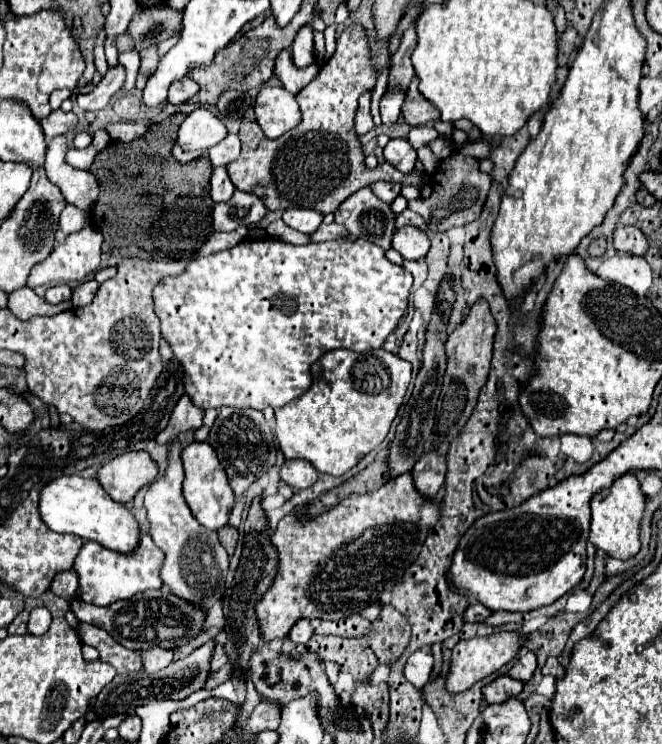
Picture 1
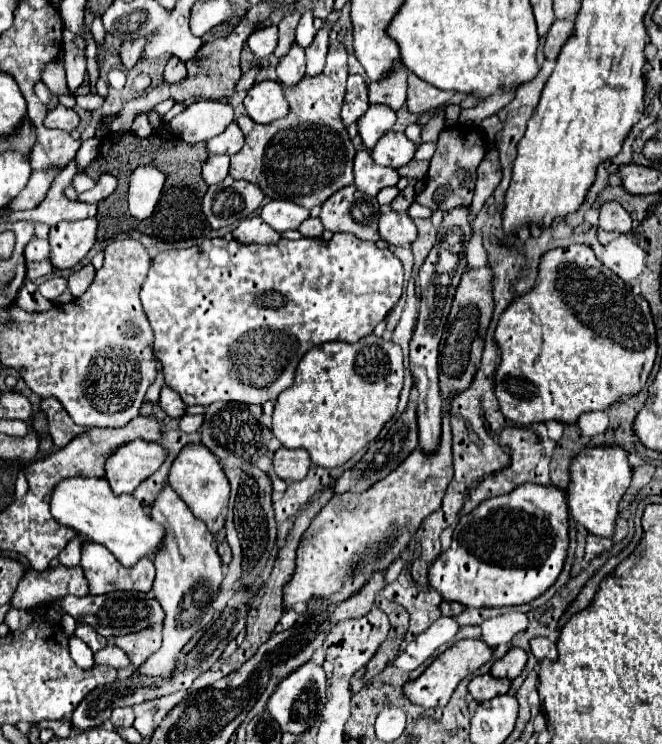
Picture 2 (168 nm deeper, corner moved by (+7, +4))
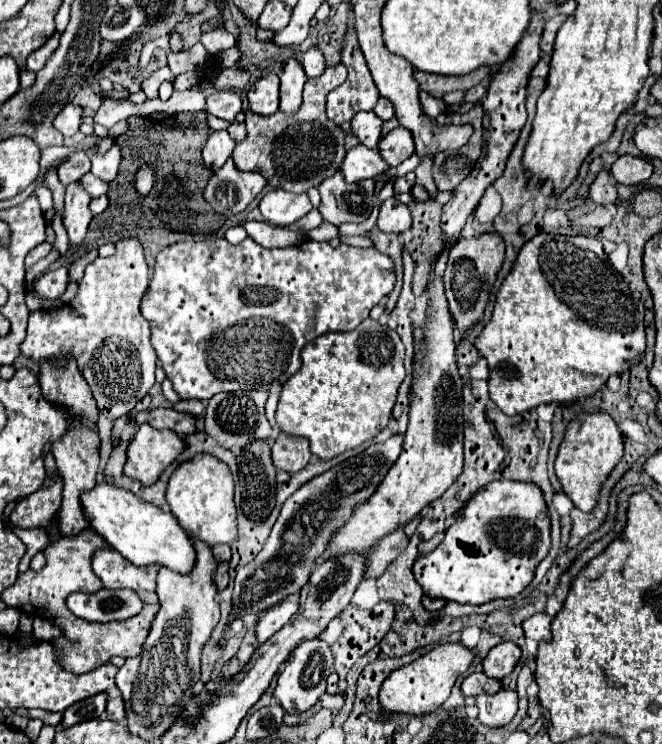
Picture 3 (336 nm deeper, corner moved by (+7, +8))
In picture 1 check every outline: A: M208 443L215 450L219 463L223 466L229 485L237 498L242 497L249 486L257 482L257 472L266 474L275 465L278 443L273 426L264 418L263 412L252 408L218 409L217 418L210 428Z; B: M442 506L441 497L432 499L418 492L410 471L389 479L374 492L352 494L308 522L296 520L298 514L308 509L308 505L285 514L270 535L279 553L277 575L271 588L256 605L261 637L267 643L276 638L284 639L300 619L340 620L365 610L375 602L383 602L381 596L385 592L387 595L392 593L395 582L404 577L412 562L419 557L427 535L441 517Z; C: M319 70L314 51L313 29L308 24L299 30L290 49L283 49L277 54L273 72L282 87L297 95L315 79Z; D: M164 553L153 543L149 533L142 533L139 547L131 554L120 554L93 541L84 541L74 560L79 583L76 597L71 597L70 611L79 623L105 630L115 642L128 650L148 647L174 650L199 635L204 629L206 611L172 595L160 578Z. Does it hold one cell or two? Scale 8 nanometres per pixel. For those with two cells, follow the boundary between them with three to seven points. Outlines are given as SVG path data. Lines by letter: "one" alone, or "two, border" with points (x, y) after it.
A: one
B: one
C: two, border (290, 49), (289, 58), (299, 68), (315, 63)
D: two, border (162, 584), (160, 587), (145, 589), (107, 605), (97, 605), (76, 597)

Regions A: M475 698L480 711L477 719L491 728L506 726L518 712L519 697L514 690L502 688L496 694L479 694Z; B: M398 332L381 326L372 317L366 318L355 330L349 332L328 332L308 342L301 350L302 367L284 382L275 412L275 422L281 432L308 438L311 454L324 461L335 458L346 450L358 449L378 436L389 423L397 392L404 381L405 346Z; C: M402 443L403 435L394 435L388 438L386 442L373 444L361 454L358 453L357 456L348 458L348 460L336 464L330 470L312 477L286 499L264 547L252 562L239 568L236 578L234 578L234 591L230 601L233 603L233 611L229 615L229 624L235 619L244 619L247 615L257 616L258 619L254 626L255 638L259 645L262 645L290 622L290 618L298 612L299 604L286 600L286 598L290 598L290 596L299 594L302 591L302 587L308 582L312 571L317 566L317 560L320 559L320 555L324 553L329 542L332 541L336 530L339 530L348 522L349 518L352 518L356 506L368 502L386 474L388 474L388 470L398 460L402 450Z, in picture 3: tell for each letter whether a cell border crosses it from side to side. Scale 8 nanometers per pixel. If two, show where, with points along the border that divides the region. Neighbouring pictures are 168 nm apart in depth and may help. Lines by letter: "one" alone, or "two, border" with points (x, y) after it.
A: one
B: one
C: two, border (285, 600), (265, 609), (257, 617)

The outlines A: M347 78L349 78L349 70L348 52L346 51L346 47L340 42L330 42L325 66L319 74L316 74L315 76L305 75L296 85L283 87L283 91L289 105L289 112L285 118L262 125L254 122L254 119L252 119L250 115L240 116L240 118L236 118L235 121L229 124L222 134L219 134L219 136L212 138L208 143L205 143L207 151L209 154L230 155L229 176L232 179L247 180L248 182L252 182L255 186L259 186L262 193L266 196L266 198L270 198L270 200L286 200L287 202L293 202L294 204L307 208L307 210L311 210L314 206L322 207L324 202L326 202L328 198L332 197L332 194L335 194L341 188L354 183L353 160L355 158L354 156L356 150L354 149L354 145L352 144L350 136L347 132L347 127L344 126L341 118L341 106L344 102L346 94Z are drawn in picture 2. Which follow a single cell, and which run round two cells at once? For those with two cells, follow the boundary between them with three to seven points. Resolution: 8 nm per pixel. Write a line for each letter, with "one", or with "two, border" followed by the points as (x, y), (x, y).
A: two, border (235, 121), (244, 140), (241, 148), (231, 157)

